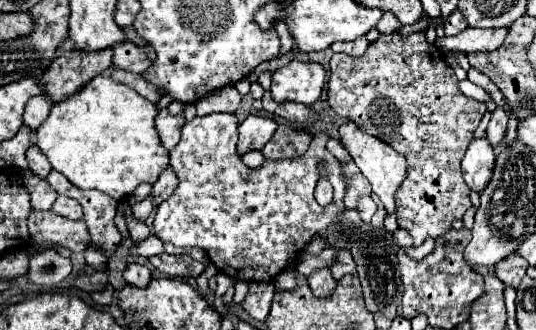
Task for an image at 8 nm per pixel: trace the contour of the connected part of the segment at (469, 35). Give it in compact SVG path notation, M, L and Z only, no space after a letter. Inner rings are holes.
M465 28L457 36L441 36L435 40L435 46L441 50L455 50L455 52L491 52L503 44L507 28Z

